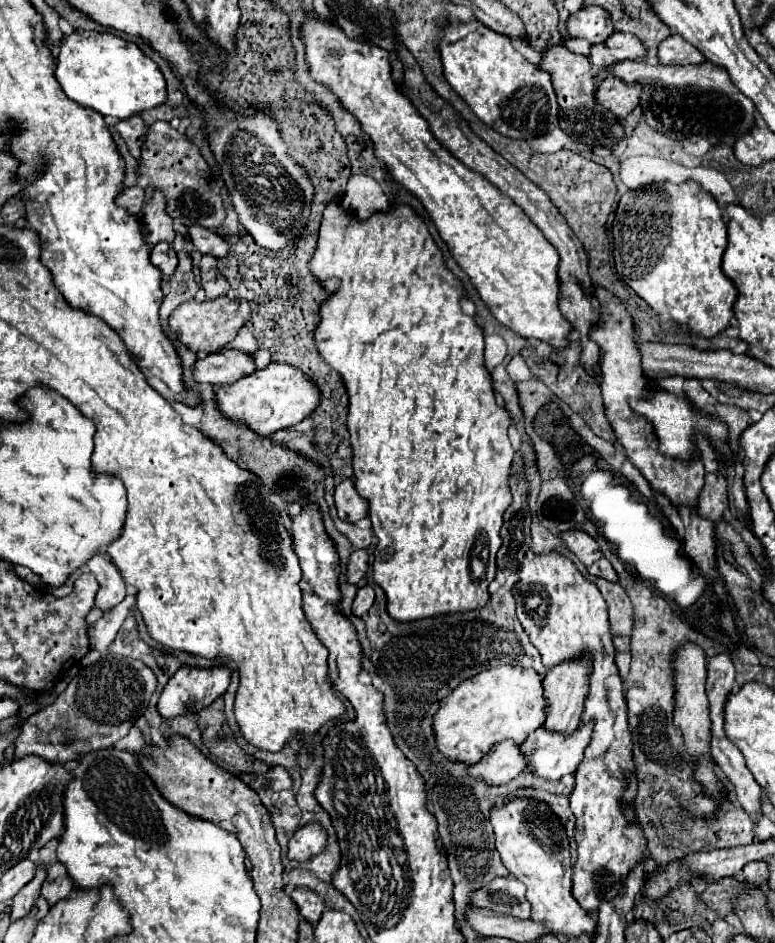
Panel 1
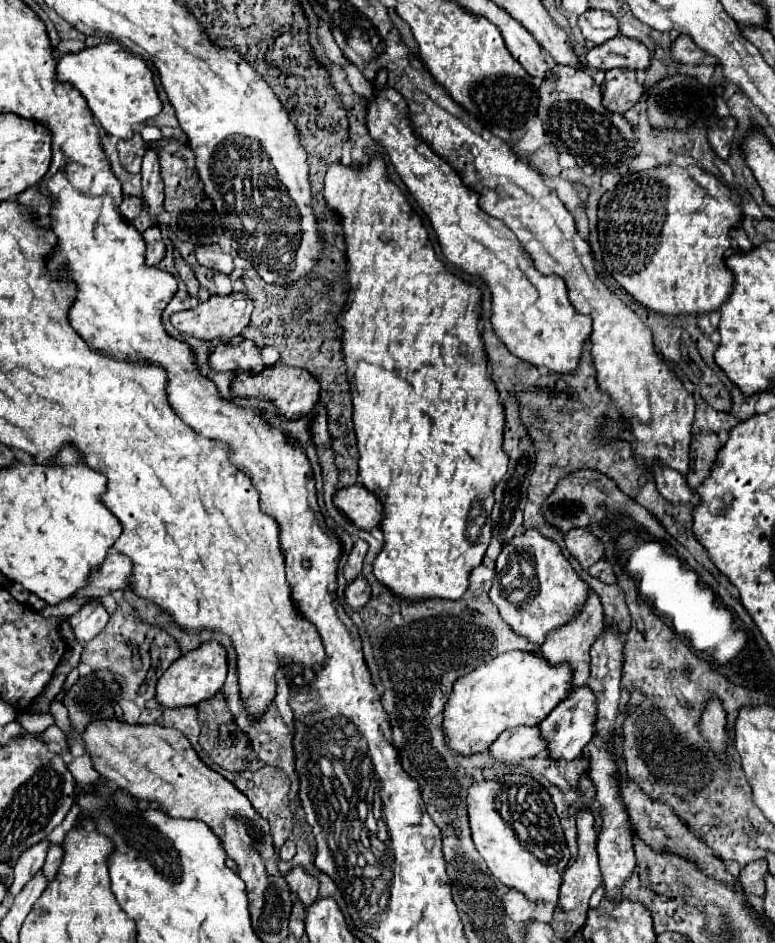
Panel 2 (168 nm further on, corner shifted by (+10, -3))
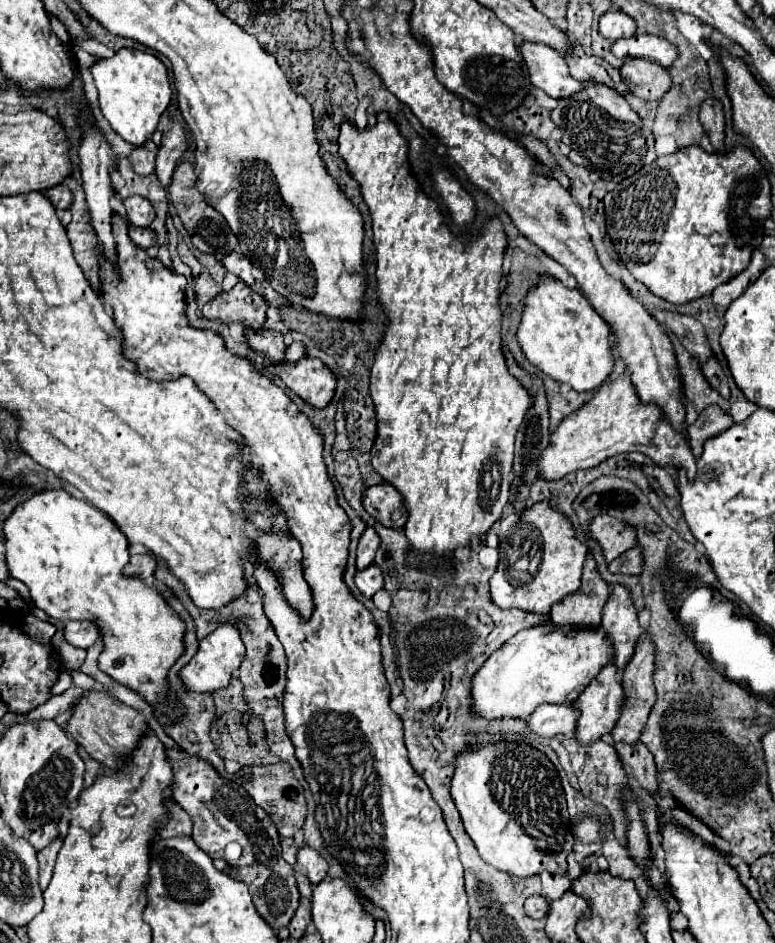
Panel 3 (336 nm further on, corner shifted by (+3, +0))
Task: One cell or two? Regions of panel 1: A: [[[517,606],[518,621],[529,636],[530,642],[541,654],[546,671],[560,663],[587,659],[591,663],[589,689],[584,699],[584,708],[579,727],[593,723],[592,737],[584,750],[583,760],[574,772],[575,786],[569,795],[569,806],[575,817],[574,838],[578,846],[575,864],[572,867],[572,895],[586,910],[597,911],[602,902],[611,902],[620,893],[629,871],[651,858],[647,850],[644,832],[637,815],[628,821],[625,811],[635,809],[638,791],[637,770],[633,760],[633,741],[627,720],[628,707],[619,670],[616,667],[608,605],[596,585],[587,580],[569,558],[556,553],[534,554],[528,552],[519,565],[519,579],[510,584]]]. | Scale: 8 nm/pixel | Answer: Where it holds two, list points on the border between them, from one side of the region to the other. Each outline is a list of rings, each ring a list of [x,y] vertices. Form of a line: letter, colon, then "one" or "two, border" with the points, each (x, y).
A: one

